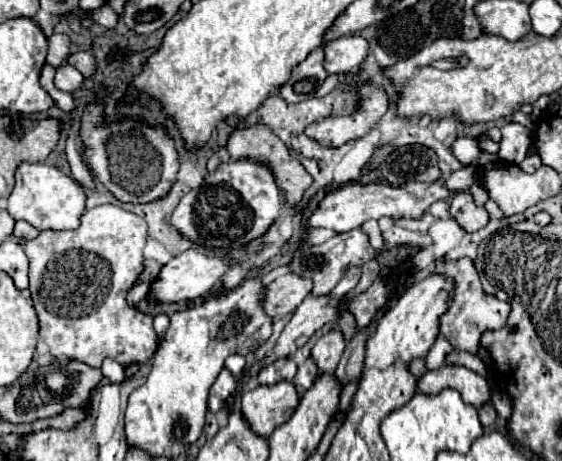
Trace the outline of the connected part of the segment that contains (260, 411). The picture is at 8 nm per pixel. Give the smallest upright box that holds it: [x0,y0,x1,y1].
[241,382,299,438]

